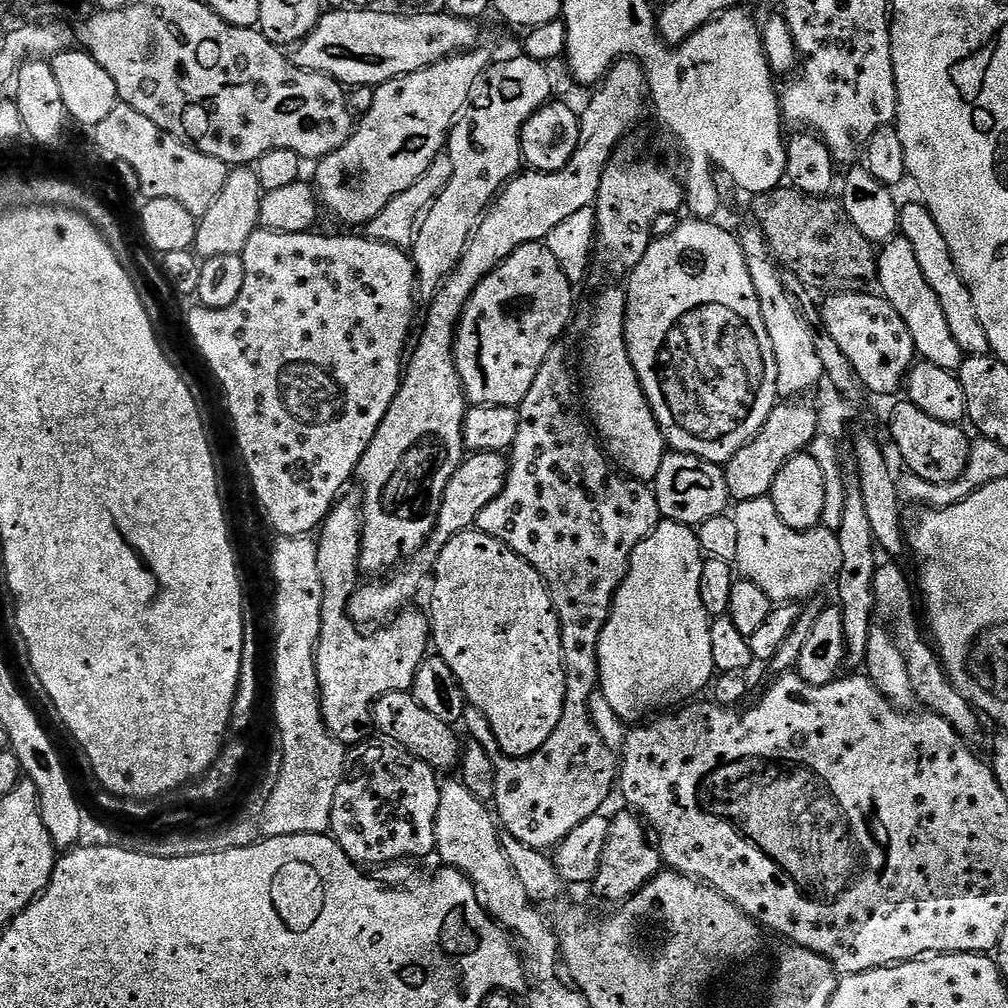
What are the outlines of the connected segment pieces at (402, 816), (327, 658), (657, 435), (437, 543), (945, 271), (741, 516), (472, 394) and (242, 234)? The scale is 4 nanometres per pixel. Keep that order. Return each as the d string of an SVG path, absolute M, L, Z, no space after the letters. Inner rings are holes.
M392 742L384 743L388 744L372 744L369 748L359 749L361 752L356 765L347 769L334 794L330 832L343 852L357 866L387 866L407 861L407 856L433 855L436 846L436 815L442 787L441 781L436 781L437 773L431 764L419 760L406 749Z
M343 500L333 504L332 511L328 513L328 517L318 529L320 540L315 541L318 554L318 578L322 578L324 591L322 598L324 614L320 618L320 639L316 642L316 673L320 683L320 709L324 715L324 724L339 743L351 746L351 744L361 743L359 742L360 723L363 722L364 716L366 720L375 701L388 692L408 692L411 689L414 674L418 674L418 666L430 652L430 620L425 613L423 616L420 612L404 610L387 626L373 631L376 632L373 636L363 636L360 633L363 631L345 615L348 599L358 587L356 576L361 575L360 535L364 533L364 525L357 501L355 504L352 500Z
M623 287L608 288L596 300L592 325L584 336L584 353L580 356L580 364L584 367L582 400L586 405L587 419L611 459L617 465L620 463L619 467L631 479L652 482L662 467L666 441L638 374L630 362L624 333L624 315L627 309L628 297Z
M473 452L465 459L450 478L450 486L446 486L446 494L436 519L436 529L432 531L426 545L427 551L438 554L452 536L467 532L475 525L478 514L482 514L482 510L502 494L508 481L509 463L509 457L498 452Z
M922 202L903 205L900 208L899 235L914 246L914 255L918 258L918 266L922 266L922 274L926 274L926 282L930 282L930 290L938 294L938 302L942 302L942 314L946 314L946 322L950 325L958 346L965 357L986 356L991 353L990 338L986 338L986 330L978 318L978 310L974 307L974 298L970 298L970 290L966 282L962 282L962 274L958 274L958 266L954 266L954 258L950 254L950 246L946 246L946 238L942 238L942 230L938 230L938 222L934 222L934 214Z
M768 496L757 500L741 500L735 505L734 519L738 526L738 554L735 563L740 564L739 575L762 586L773 605L783 606L793 602L811 601L815 592L831 585L840 575L842 546L840 537L825 526L811 528L809 532L796 532L774 510L774 502Z
M540 242L514 250L476 287L456 329L456 365L469 405L511 408L523 402L534 386L534 378L538 378L538 370L542 370L542 362L546 362L552 347L561 343L560 335L572 320L572 288L573 281L562 274L558 258Z
M233 167L226 178L226 186L222 186L222 194L218 194L210 210L199 217L194 245L196 255L201 258L220 254L241 255L246 242L250 242L250 234L254 234L260 227L260 203L264 193L255 167Z

